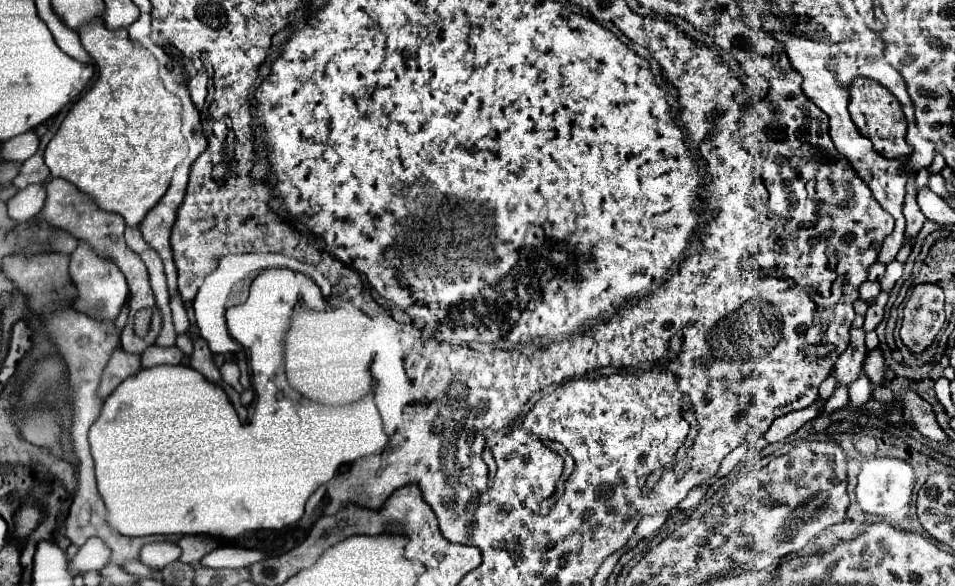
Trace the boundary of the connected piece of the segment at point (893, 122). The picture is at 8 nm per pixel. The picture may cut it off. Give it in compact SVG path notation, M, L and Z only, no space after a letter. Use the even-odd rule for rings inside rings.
M862 77L854 79L854 83L850 85L850 107L848 109L860 133L872 141L874 149L882 157L902 159L904 163L908 161L906 157L910 157L912 147L906 143L906 117L902 113L898 99L886 87L880 87L878 81L870 81L870 79L862 79Z

